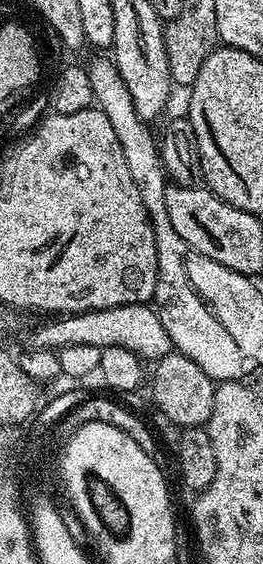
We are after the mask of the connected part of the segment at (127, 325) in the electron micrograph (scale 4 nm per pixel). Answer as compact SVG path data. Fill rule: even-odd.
M148 304L114 306L97 312L73 312L49 320L52 320L49 324L33 330L31 347L61 350L75 344L101 349L118 346L130 350L145 362L159 362L167 352L173 351L172 339L170 334L166 334L166 326L162 326L159 312Z

